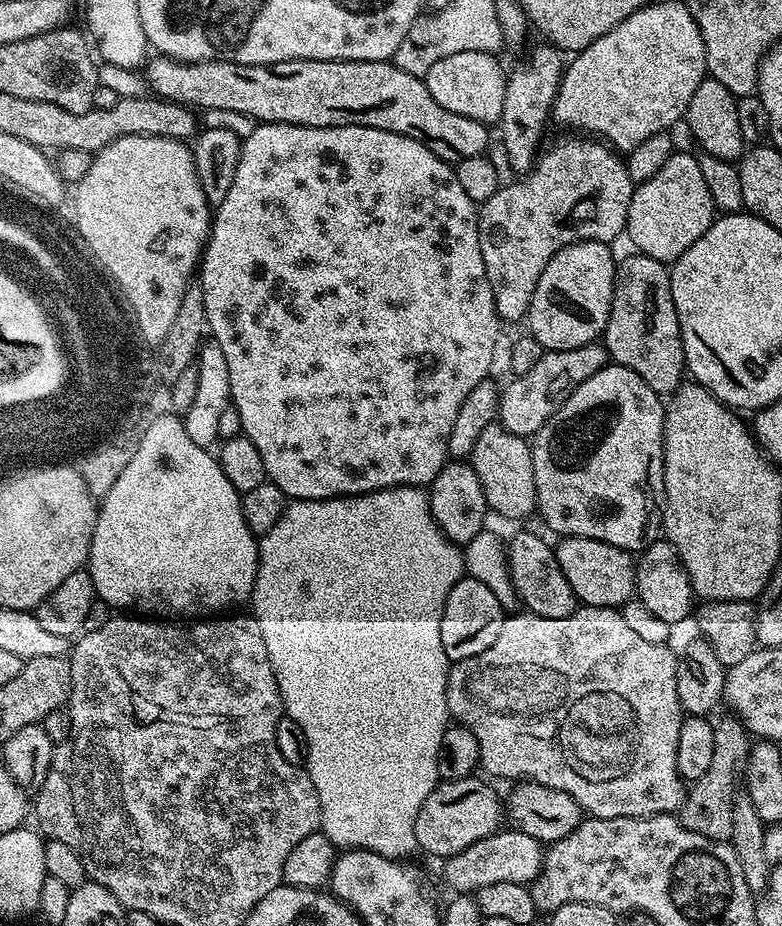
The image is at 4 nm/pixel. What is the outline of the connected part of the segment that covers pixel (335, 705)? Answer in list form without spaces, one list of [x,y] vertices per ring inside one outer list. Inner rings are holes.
[[[423,487],[383,488],[361,496],[336,496],[333,500],[293,500],[269,532],[259,537],[258,543],[260,561],[250,597],[250,612],[256,617],[258,626],[262,626],[266,654],[278,682],[284,712],[298,722],[298,726],[302,726],[302,734],[306,734],[306,771],[314,782],[314,790],[318,790],[319,831],[340,850],[365,848],[391,860],[411,857],[408,855],[417,851],[414,822],[418,818],[418,810],[422,810],[422,802],[426,802],[437,784],[441,783],[438,750],[442,750],[442,738],[450,726],[446,702],[450,661],[446,650],[442,650],[442,606],[446,602],[446,594],[450,594],[450,590],[454,590],[456,583],[466,575],[464,553],[446,538],[446,534],[442,534],[434,522],[428,493]]]

